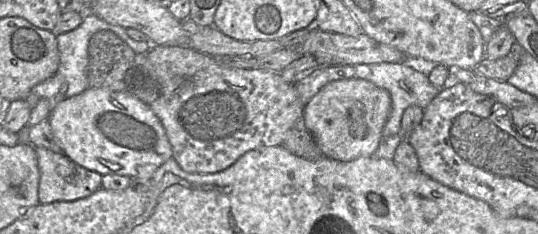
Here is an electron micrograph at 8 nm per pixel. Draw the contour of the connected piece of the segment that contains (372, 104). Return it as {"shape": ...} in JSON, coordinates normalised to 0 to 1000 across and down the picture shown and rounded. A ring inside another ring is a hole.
{"shape":[[[636,338],[608,355],[576,423],[563,513],[600,667],[645,692],[697,662],[727,466],[721,389],[677,338]]]}

